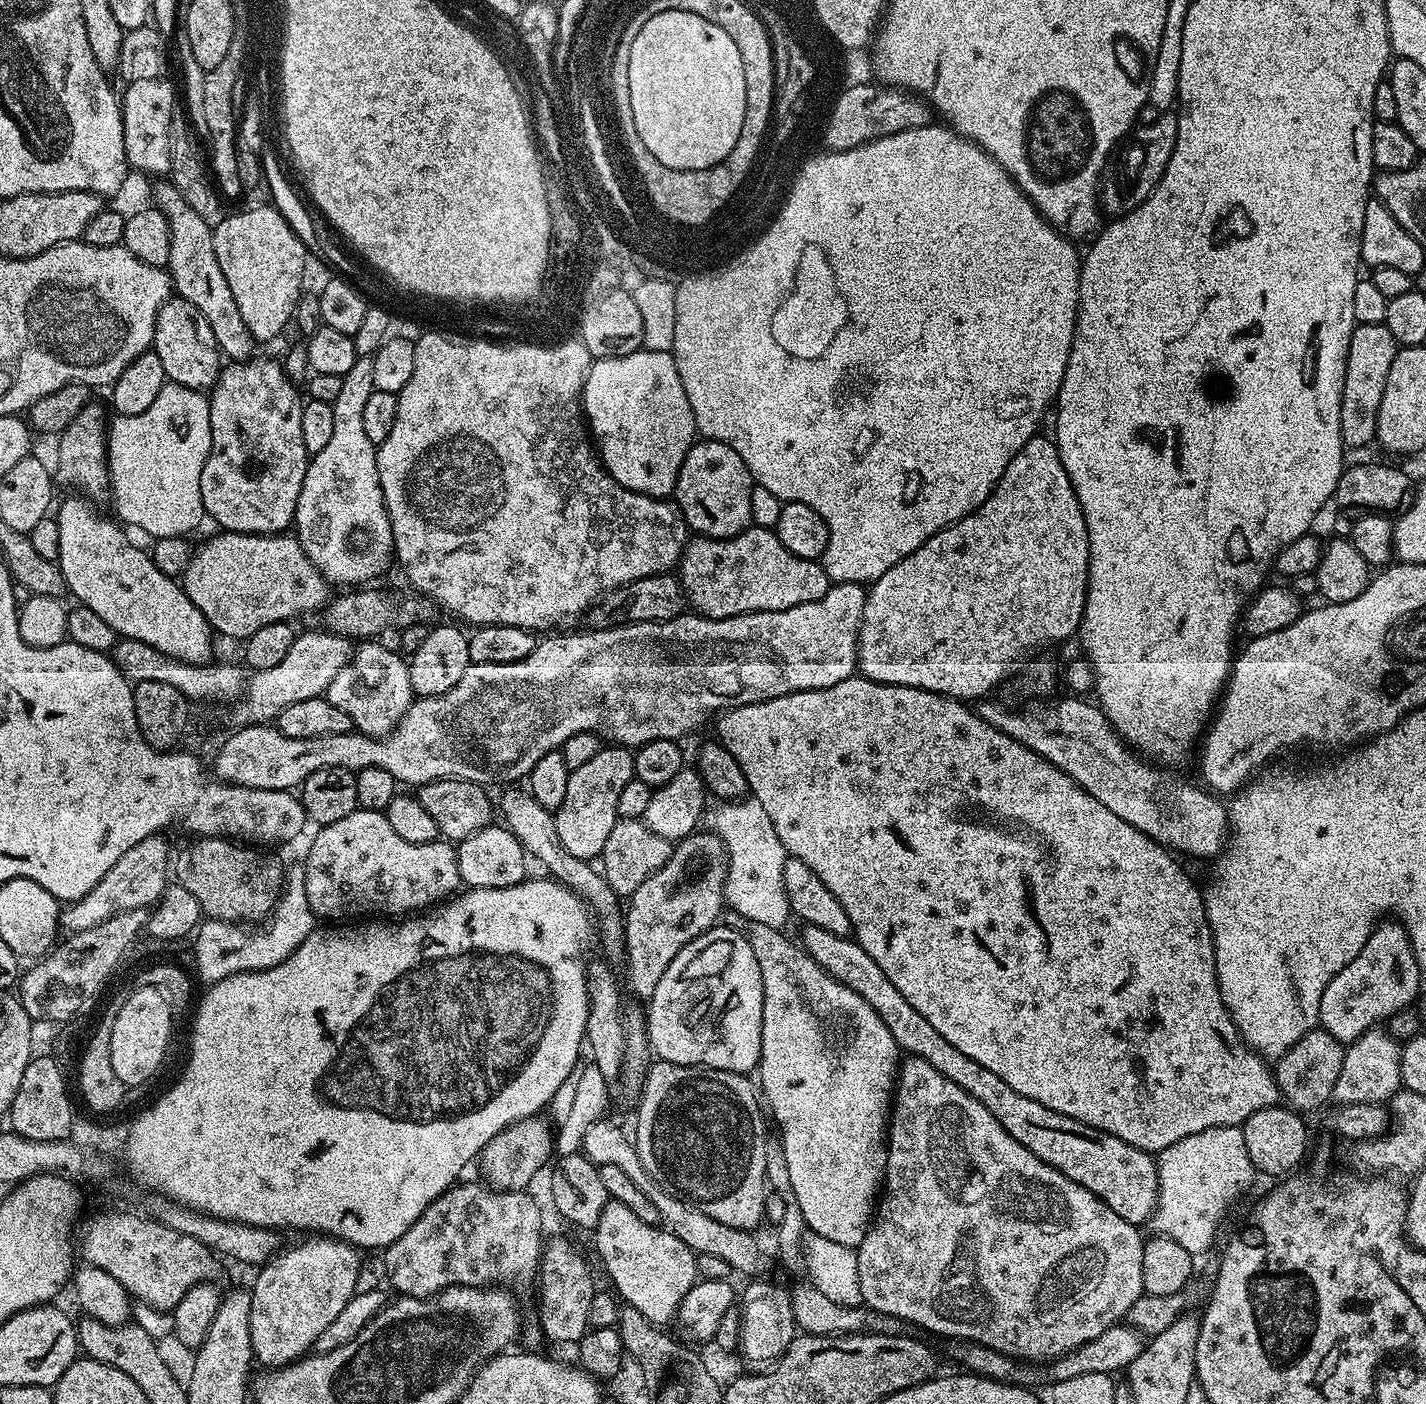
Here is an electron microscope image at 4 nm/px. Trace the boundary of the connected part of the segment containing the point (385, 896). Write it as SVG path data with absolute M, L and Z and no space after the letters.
M357 807L355 812L346 814L346 818L325 824L317 832L320 833L313 838L302 867L306 898L313 914L321 921L348 922L351 916L356 915L368 916L364 918L404 918L447 901L461 887L455 843L443 838L434 842L406 842L406 838L401 838L391 828L384 812Z

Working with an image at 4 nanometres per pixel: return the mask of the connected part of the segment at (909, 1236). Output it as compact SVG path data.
M908 1056L899 1065L894 1089L894 1099L890 1109L888 1125L888 1161L884 1171L882 1195L874 1219L866 1238L862 1238L860 1247L855 1249L858 1258L858 1286L862 1286L862 1301L867 1307L891 1316L894 1320L903 1320L905 1325L917 1324L936 1336L952 1336L953 1341L981 1344L990 1350L998 1350L1021 1362L1051 1362L1058 1356L1065 1356L1078 1346L1098 1338L1107 1328L1121 1323L1127 1317L1130 1306L1145 1295L1142 1282L1142 1250L1145 1237L1140 1236L1137 1225L1118 1218L1106 1202L1099 1200L1086 1186L1078 1186L1066 1174L1054 1170L1042 1158L1030 1154L1022 1142L1010 1138L1002 1130L1002 1122L978 1102L970 1098L962 1086L954 1086L946 1074L938 1074L930 1062L917 1056Z

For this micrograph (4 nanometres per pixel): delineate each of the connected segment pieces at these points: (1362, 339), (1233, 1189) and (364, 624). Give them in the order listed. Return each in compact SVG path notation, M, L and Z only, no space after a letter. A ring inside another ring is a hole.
M1357 324L1350 334L1350 350L1346 358L1346 382L1342 386L1342 438L1345 449L1364 448L1376 440L1378 406L1382 406L1382 390L1386 390L1386 374L1396 357L1394 334L1382 324Z
M1218 1126L1202 1130L1202 1134L1190 1134L1190 1138L1182 1138L1182 1142L1174 1142L1174 1146L1166 1146L1155 1157L1158 1170L1158 1198L1156 1208L1152 1211L1150 1221L1153 1233L1174 1238L1174 1242L1182 1242L1186 1250L1194 1258L1211 1246L1216 1240L1216 1231L1228 1212L1228 1207L1236 1200L1240 1188L1244 1188L1254 1177L1254 1169L1250 1162L1250 1154L1246 1151L1246 1138L1243 1127Z
M368 586L363 590L348 590L345 596L329 599L323 609L322 617L326 623L327 631L336 633L337 636L357 638L376 638L379 632L384 632L392 623L396 626L406 624L428 624L437 619L438 608L427 596L411 594L412 596L387 596L384 592Z

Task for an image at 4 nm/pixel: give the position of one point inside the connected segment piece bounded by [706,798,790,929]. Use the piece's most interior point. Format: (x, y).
(765, 901)

